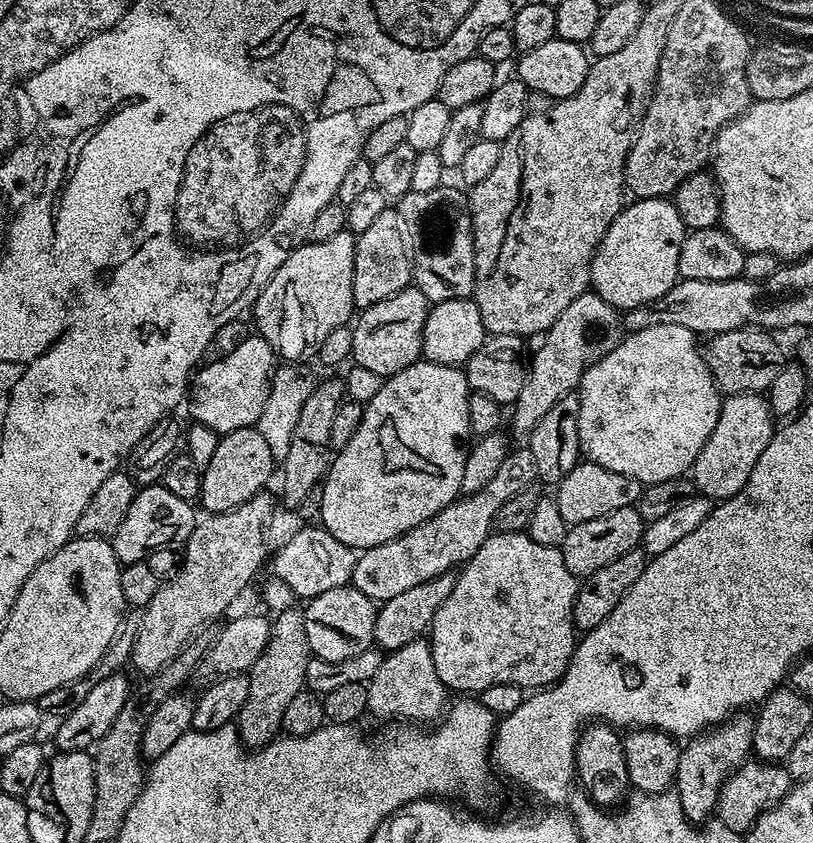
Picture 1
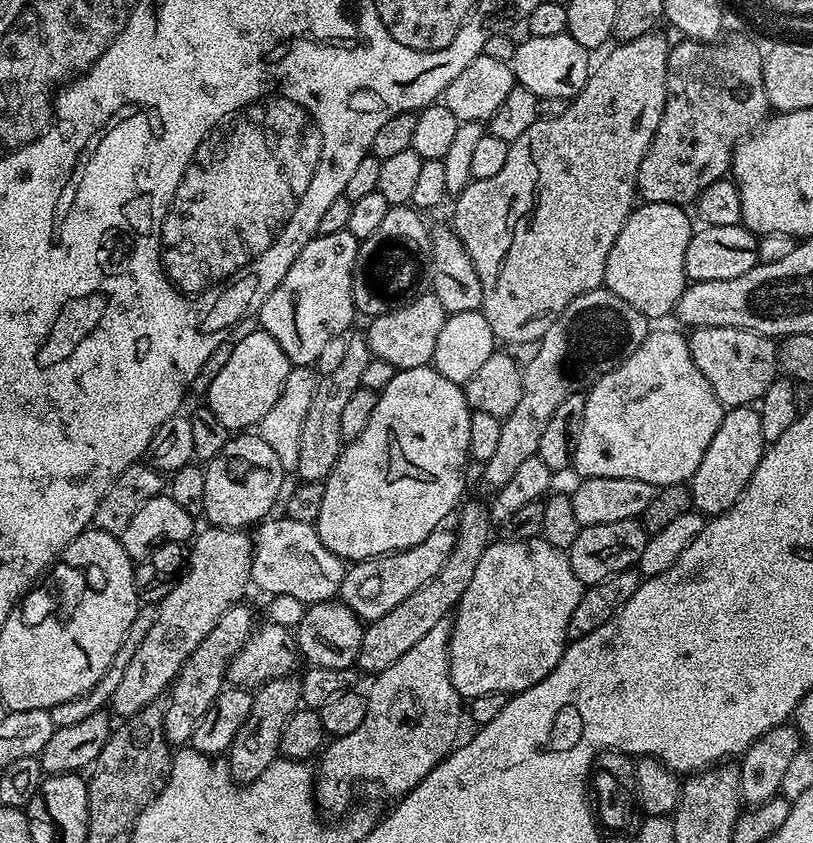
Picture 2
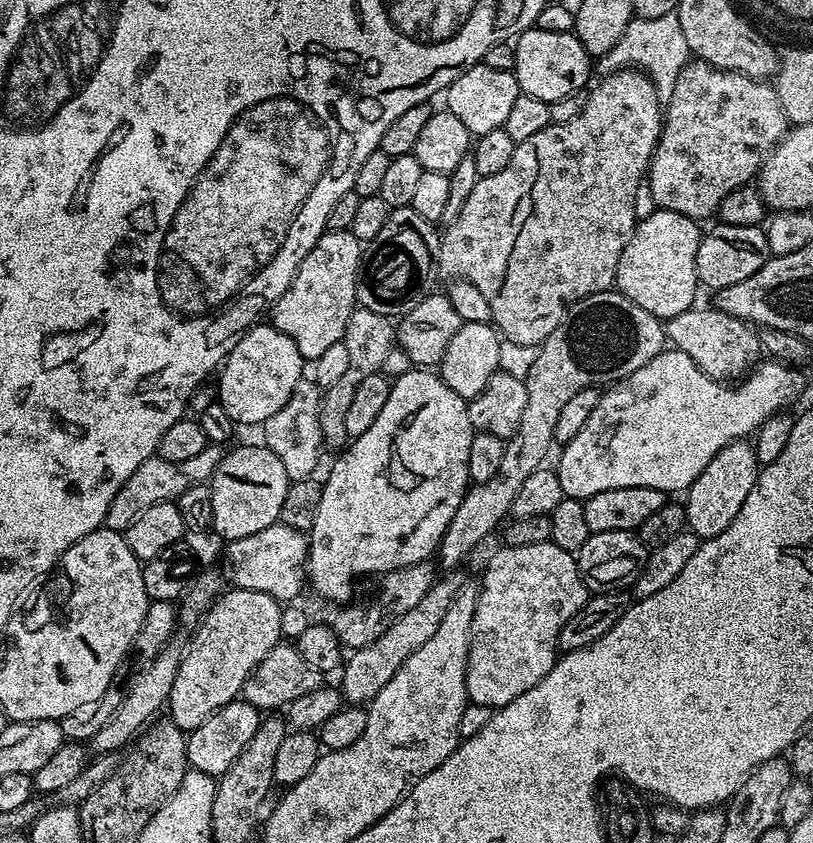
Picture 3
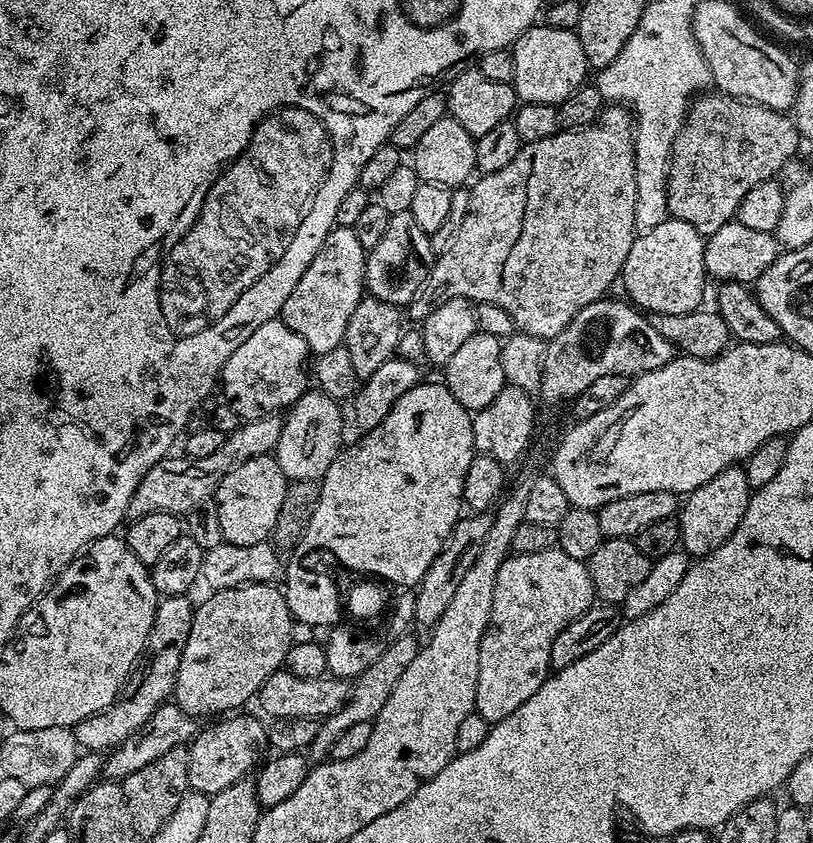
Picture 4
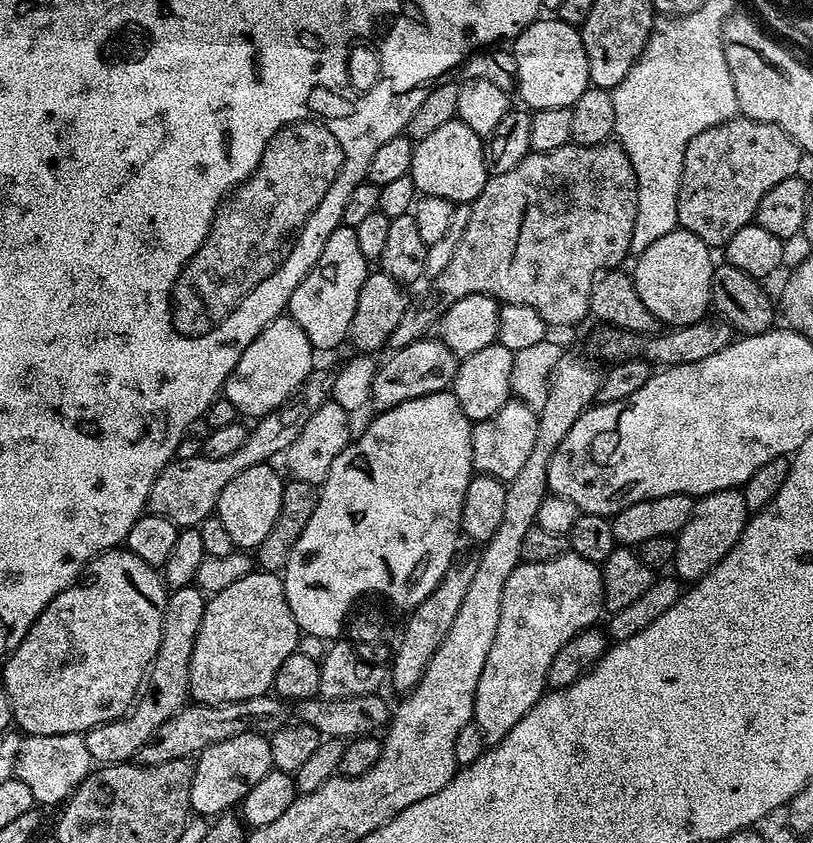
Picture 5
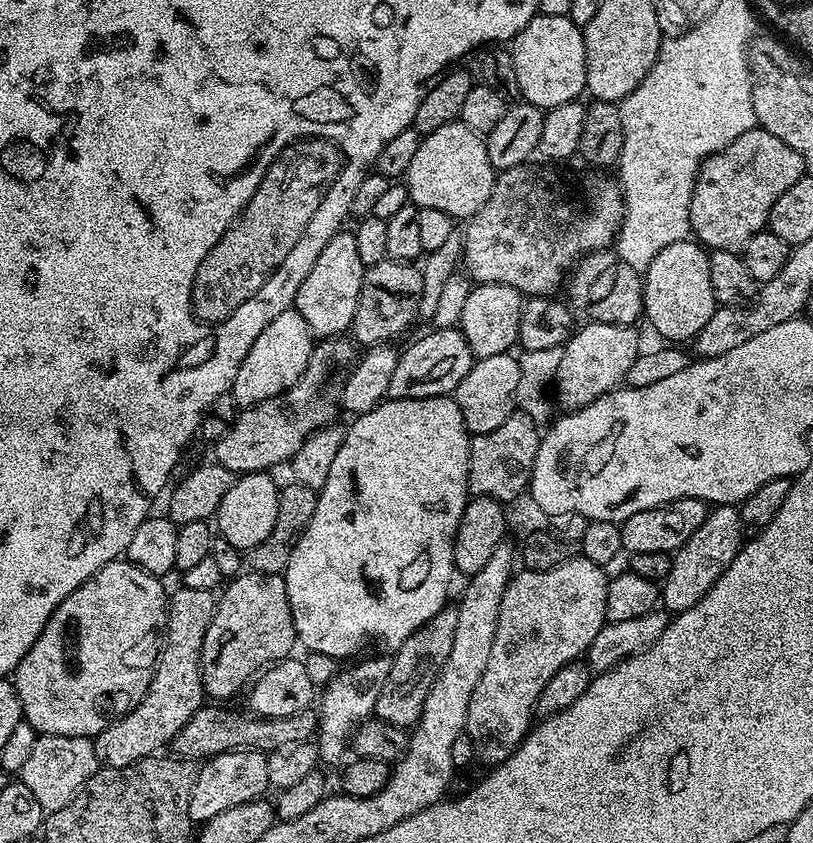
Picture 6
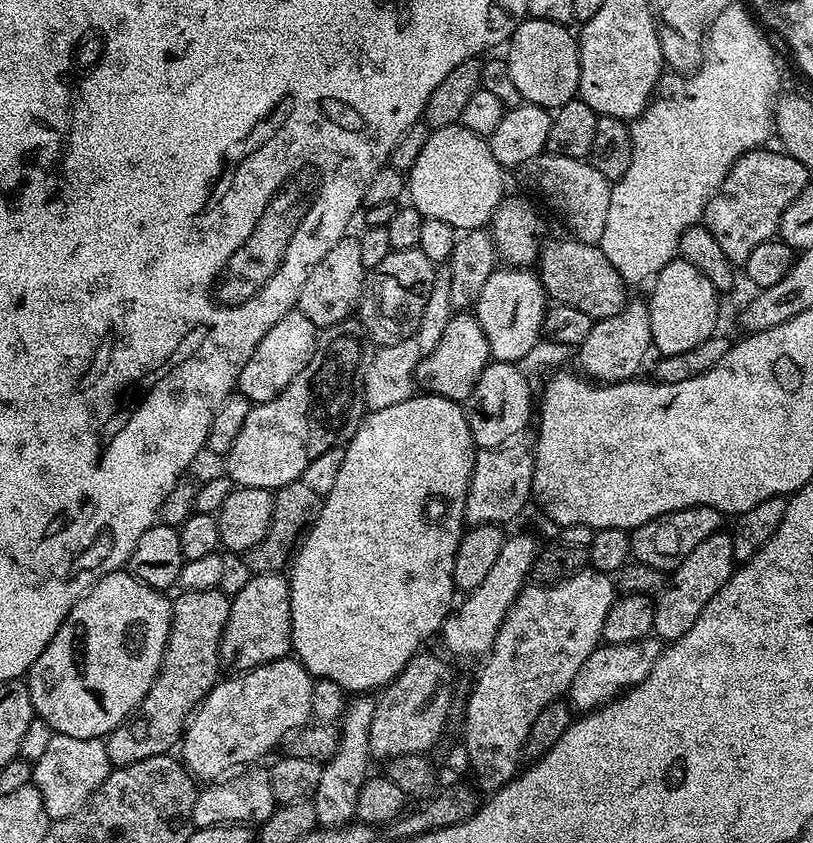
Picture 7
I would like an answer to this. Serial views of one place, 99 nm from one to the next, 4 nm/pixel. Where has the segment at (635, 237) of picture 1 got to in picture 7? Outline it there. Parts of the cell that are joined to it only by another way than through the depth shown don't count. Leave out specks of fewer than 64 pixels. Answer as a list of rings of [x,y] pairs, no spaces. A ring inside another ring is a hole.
[[[677,258],[667,264],[651,281],[652,297],[647,297],[650,314],[650,330],[652,331],[652,348],[660,356],[683,354],[698,342],[706,342],[716,331],[716,299],[718,293],[715,286],[690,262]]]

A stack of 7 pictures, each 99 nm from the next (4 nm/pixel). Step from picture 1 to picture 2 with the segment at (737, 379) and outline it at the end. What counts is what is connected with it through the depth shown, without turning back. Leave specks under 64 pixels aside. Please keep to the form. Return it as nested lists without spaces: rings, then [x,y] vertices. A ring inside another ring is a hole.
[[[702,326],[691,329],[686,339],[694,366],[702,370],[725,409],[755,405],[778,378],[778,344],[773,337],[745,328]]]

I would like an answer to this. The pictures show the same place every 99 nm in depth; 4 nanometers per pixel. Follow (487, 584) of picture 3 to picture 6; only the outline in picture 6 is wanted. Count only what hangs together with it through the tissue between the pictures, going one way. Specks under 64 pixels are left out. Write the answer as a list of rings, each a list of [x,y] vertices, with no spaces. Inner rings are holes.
[[[577,554],[550,570],[520,570],[513,575],[500,599],[494,646],[490,646],[486,670],[482,670],[482,678],[478,678],[474,694],[470,694],[470,706],[464,723],[470,742],[474,742],[477,761],[495,766],[506,762],[506,758],[514,754],[530,731],[542,686],[546,686],[546,682],[550,682],[562,666],[579,661],[587,653],[590,642],[594,642],[594,637],[603,630],[606,623],[606,590],[610,579],[609,573],[604,572],[607,571],[601,565],[590,562],[583,554]]]

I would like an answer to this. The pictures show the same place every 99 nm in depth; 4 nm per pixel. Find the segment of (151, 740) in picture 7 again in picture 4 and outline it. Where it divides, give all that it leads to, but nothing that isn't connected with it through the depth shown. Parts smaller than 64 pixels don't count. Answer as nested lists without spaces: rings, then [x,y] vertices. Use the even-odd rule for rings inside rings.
[[[191,595],[165,596],[157,603],[154,626],[148,635],[144,652],[128,676],[120,699],[110,707],[78,722],[71,728],[77,745],[84,752],[113,752],[130,734],[134,734],[175,693],[178,666],[182,666],[182,650],[190,639],[190,626],[194,622],[194,600]]]

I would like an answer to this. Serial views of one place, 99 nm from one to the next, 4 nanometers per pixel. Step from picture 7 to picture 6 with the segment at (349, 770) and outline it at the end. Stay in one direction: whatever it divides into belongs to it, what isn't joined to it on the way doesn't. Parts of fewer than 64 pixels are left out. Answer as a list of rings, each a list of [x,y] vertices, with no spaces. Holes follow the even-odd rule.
[[[386,655],[377,660],[364,660],[353,668],[341,667],[336,676],[322,688],[318,696],[318,747],[321,765],[339,765],[345,759],[344,751],[349,751],[353,732],[376,711],[378,694],[382,694],[382,685],[386,682],[386,674],[390,674],[391,665],[391,659]]]

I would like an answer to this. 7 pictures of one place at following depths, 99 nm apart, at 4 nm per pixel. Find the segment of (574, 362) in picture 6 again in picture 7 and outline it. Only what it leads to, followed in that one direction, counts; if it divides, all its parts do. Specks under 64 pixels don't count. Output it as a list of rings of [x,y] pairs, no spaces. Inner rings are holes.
[[[632,298],[618,314],[593,323],[590,334],[586,334],[586,338],[578,346],[581,368],[579,371],[593,381],[605,384],[631,380],[641,375],[640,367],[643,366],[651,348],[652,331],[648,305],[643,299]]]

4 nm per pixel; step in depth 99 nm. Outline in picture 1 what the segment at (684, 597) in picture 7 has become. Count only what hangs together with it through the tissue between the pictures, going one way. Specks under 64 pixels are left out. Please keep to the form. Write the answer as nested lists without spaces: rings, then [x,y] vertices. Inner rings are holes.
[[[733,392],[723,397],[718,422],[690,469],[695,491],[713,502],[728,500],[746,486],[750,470],[770,442],[774,417],[767,399],[759,392]]]

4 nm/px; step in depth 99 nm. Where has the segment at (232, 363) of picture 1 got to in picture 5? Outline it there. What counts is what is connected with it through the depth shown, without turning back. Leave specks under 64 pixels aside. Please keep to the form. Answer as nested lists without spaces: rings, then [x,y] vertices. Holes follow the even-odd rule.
[[[285,314],[276,320],[246,346],[242,358],[238,358],[238,366],[226,378],[222,389],[223,399],[234,402],[237,413],[241,417],[259,418],[274,411],[282,402],[286,402],[304,385],[308,375],[314,371],[312,364],[314,349],[310,338],[302,334],[302,326]]]

